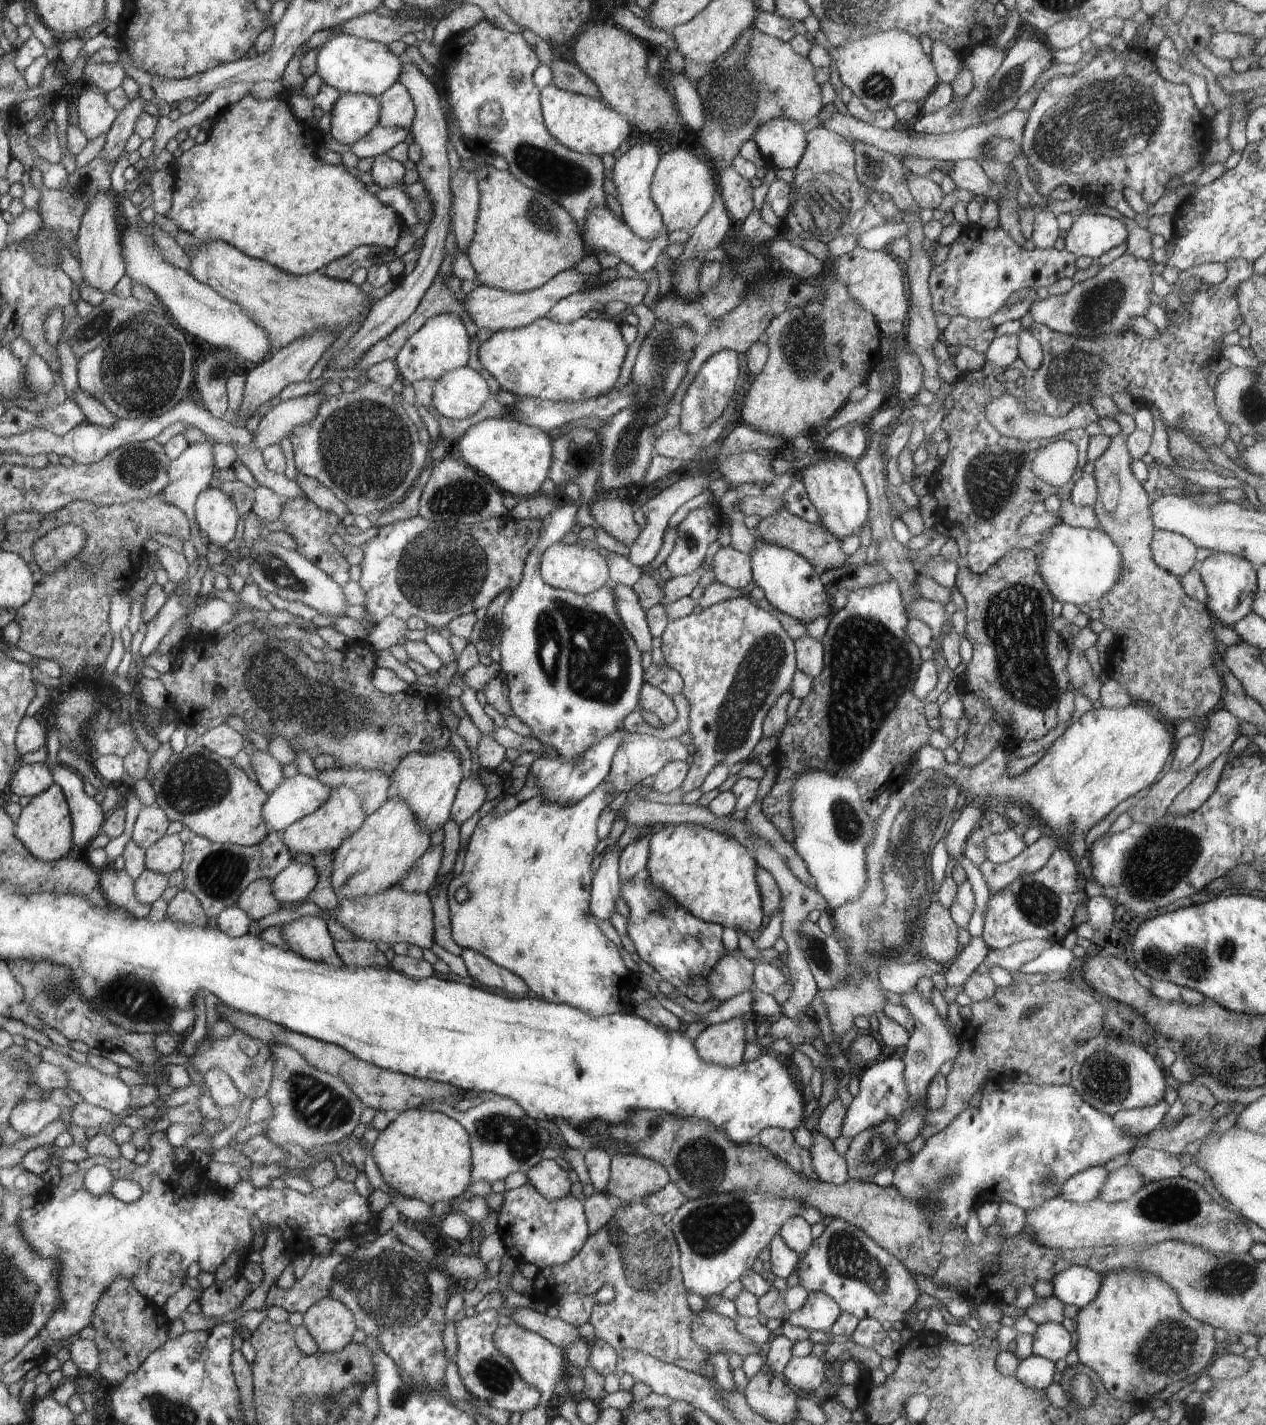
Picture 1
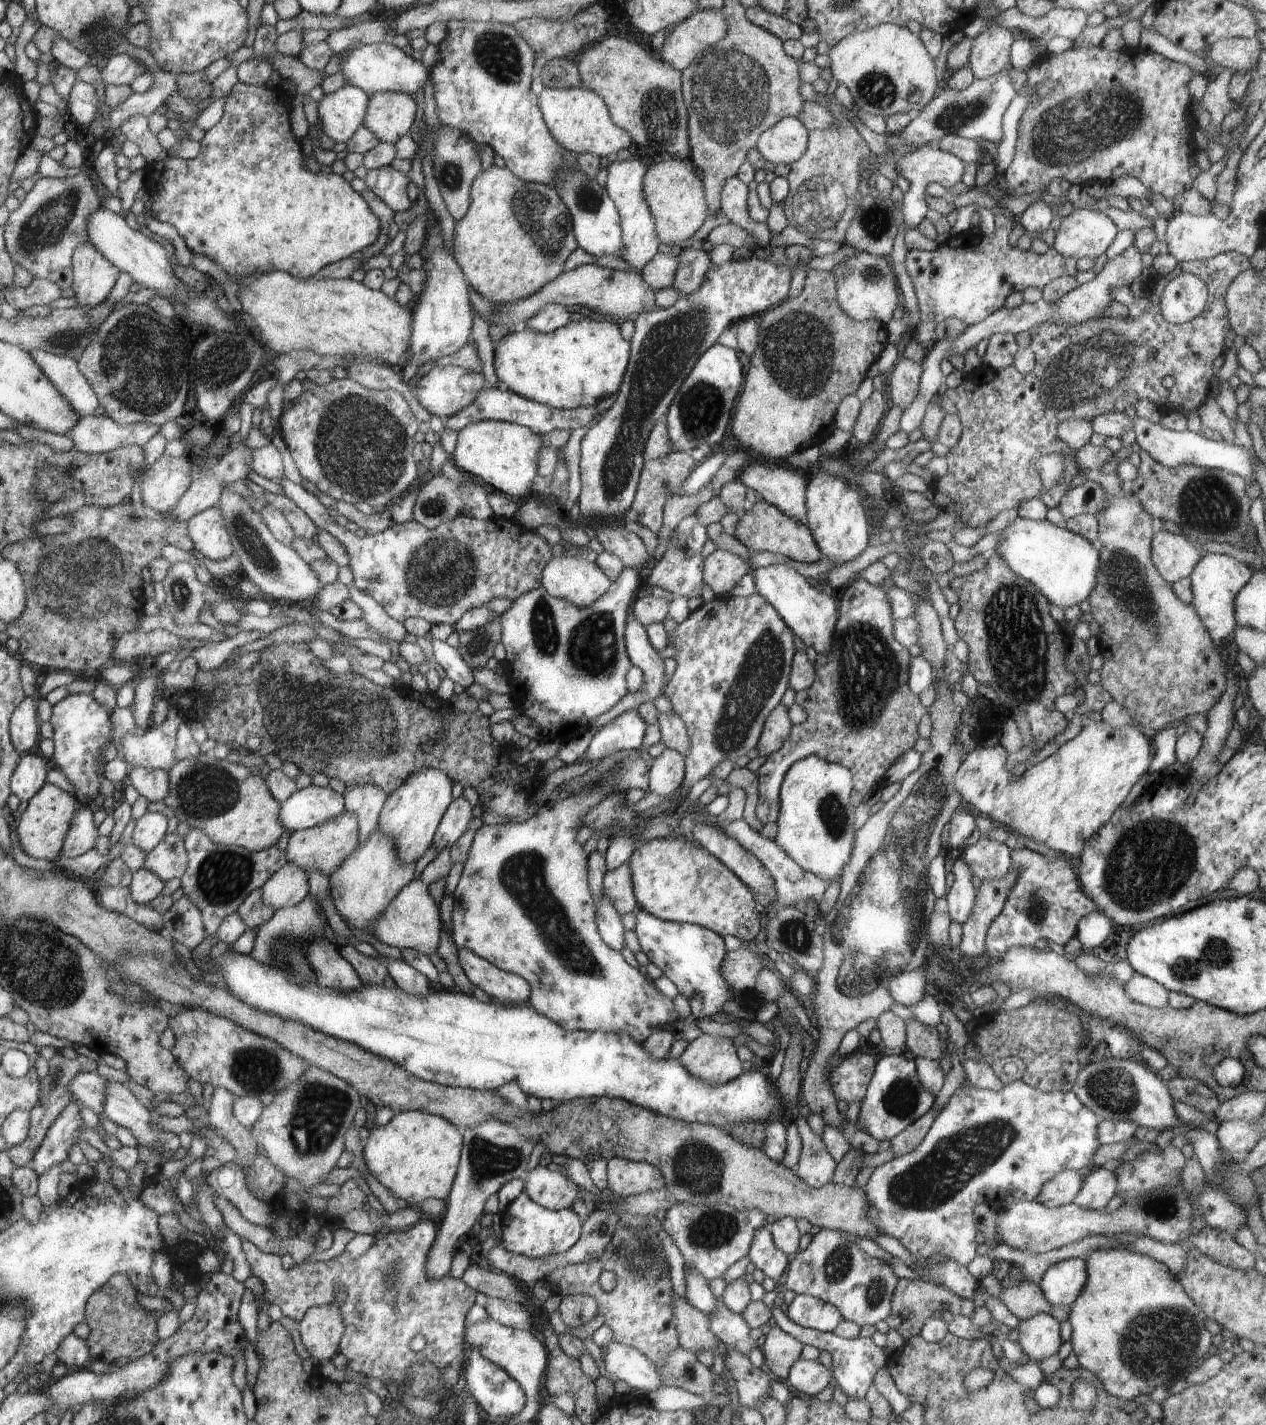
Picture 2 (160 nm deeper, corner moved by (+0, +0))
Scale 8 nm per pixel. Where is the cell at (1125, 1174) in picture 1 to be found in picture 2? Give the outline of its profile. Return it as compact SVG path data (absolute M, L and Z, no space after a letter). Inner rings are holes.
M1102 1167L1089 1170L1084 1176L1082 1188L1072 1203L1076 1206L1102 1211L1117 1191L1117 1178Z

